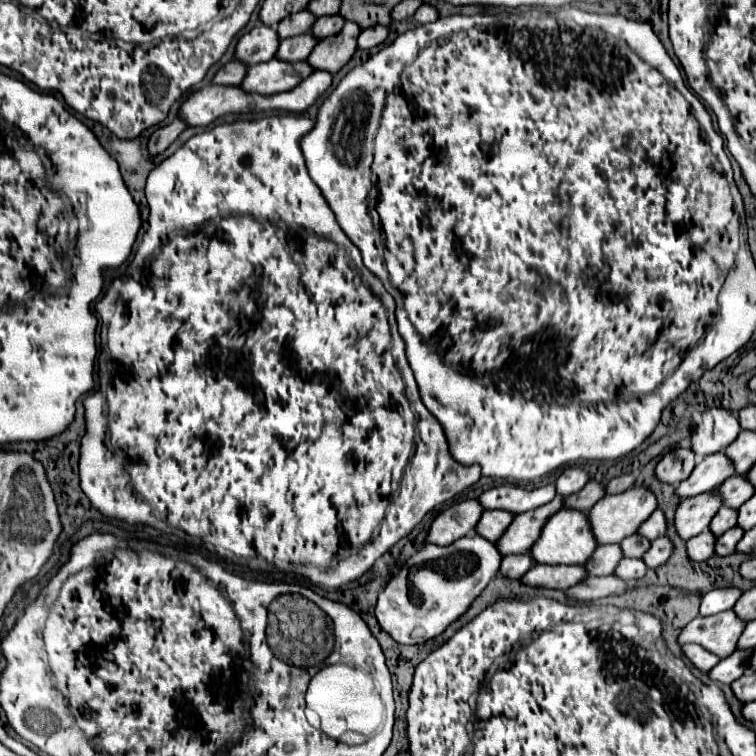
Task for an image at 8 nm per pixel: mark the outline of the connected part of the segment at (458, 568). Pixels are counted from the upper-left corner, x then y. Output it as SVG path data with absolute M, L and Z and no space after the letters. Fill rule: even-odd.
M472 533L446 547L424 545L416 555L412 555L400 573L392 577L386 589L378 595L376 619L380 627L402 645L418 645L432 637L438 637L450 623L454 623L472 601L482 593L482 589L498 575L502 555L496 545ZM404 595L416 597L416 601L402 601Z

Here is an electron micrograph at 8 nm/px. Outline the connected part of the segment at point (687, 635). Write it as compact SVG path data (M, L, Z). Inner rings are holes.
M734 611L716 613L710 617L696 617L680 631L678 643L702 645L706 651L724 659L736 651L736 639L742 635L744 625L746 623L740 621Z

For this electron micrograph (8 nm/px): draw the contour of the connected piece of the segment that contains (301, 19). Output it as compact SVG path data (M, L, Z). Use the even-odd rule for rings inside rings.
M300 11L296 15L288 15L282 23L278 23L276 33L278 39L286 39L286 37L296 37L302 33L308 33L312 23L316 21L316 17L310 11Z

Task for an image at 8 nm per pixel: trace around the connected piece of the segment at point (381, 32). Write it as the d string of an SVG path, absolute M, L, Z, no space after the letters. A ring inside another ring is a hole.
M368 27L368 29L362 29L362 33L358 35L358 49L372 49L376 45L380 45L388 35L388 29L386 27Z

